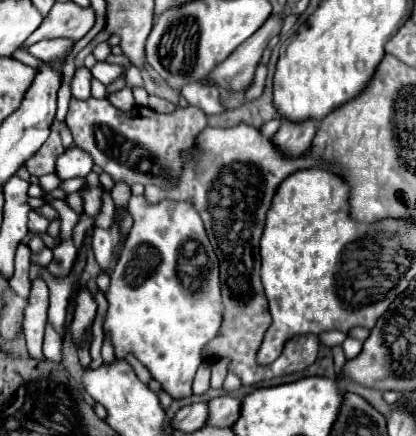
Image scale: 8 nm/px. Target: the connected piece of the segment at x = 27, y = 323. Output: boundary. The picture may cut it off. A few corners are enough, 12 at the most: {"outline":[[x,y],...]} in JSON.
{"outline":[[38,276],[22,322],[28,354],[44,360],[48,286]]}

